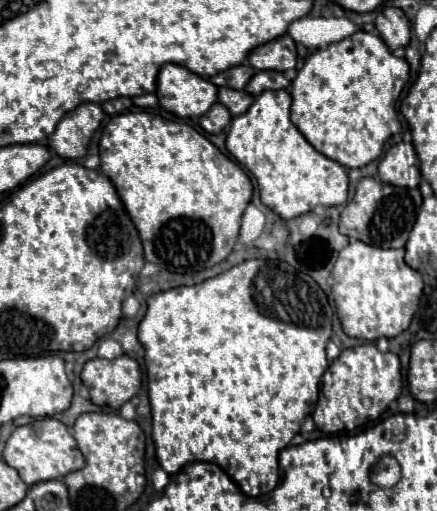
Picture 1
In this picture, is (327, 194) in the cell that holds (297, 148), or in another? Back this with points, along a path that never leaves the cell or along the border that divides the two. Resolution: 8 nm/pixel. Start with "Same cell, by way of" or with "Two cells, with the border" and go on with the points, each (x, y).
Same cell, by way of (313, 170)

